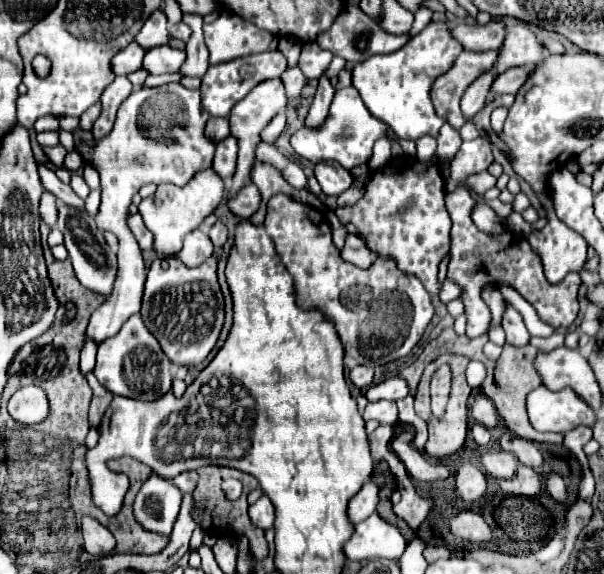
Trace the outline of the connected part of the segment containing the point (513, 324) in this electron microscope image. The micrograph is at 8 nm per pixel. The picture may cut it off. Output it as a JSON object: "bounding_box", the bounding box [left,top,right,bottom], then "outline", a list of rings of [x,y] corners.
{"bounding_box":[502,301,530,347],"outline":[[[506,301],[506,309],[504,309],[504,323],[502,323],[504,331],[506,331],[506,341],[510,345],[516,345],[516,347],[522,347],[528,343],[530,339],[530,333],[522,321],[522,315]]]}

